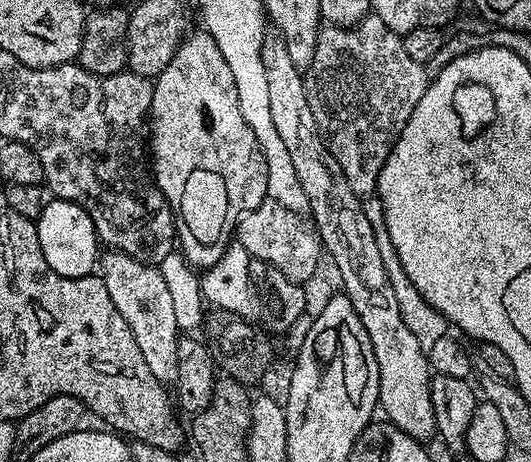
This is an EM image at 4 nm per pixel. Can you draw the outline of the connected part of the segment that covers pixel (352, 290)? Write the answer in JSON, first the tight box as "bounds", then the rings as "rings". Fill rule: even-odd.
{"bounds":[263,34,437,442],"rings":[[[266,34],[263,38],[263,71],[267,73],[267,94],[271,101],[271,119],[275,121],[275,130],[279,130],[279,138],[283,138],[283,146],[287,146],[287,154],[291,154],[291,162],[295,166],[295,174],[299,174],[299,186],[303,186],[303,194],[307,194],[307,202],[309,203],[308,211],[313,212],[311,215],[312,223],[317,229],[318,236],[321,237],[321,242],[324,251],[333,259],[333,264],[337,267],[337,272],[341,275],[341,284],[343,287],[343,295],[349,299],[351,306],[355,306],[355,314],[359,314],[359,318],[363,322],[363,330],[367,330],[367,338],[371,338],[371,346],[375,350],[375,362],[379,362],[379,394],[377,399],[379,401],[380,411],[386,412],[388,423],[394,424],[399,430],[403,430],[409,436],[413,436],[416,440],[422,442],[429,442],[432,436],[437,432],[437,422],[435,410],[431,404],[431,386],[429,381],[431,379],[431,369],[429,367],[429,358],[426,349],[419,346],[419,341],[416,340],[415,334],[411,334],[411,330],[407,330],[407,322],[403,322],[403,314],[399,314],[399,298],[395,298],[395,290],[391,290],[391,282],[387,278],[387,270],[383,266],[383,254],[379,254],[379,242],[375,238],[375,230],[373,229],[373,220],[371,216],[361,209],[363,204],[362,197],[357,196],[351,190],[351,186],[347,186],[347,178],[343,178],[343,170],[339,170],[339,162],[335,162],[335,158],[329,153],[329,145],[325,136],[319,126],[316,125],[315,117],[311,114],[310,103],[307,102],[307,90],[304,89],[305,78],[302,69],[291,58],[291,54],[287,54],[287,46],[285,45],[285,37],[280,34]]]}

